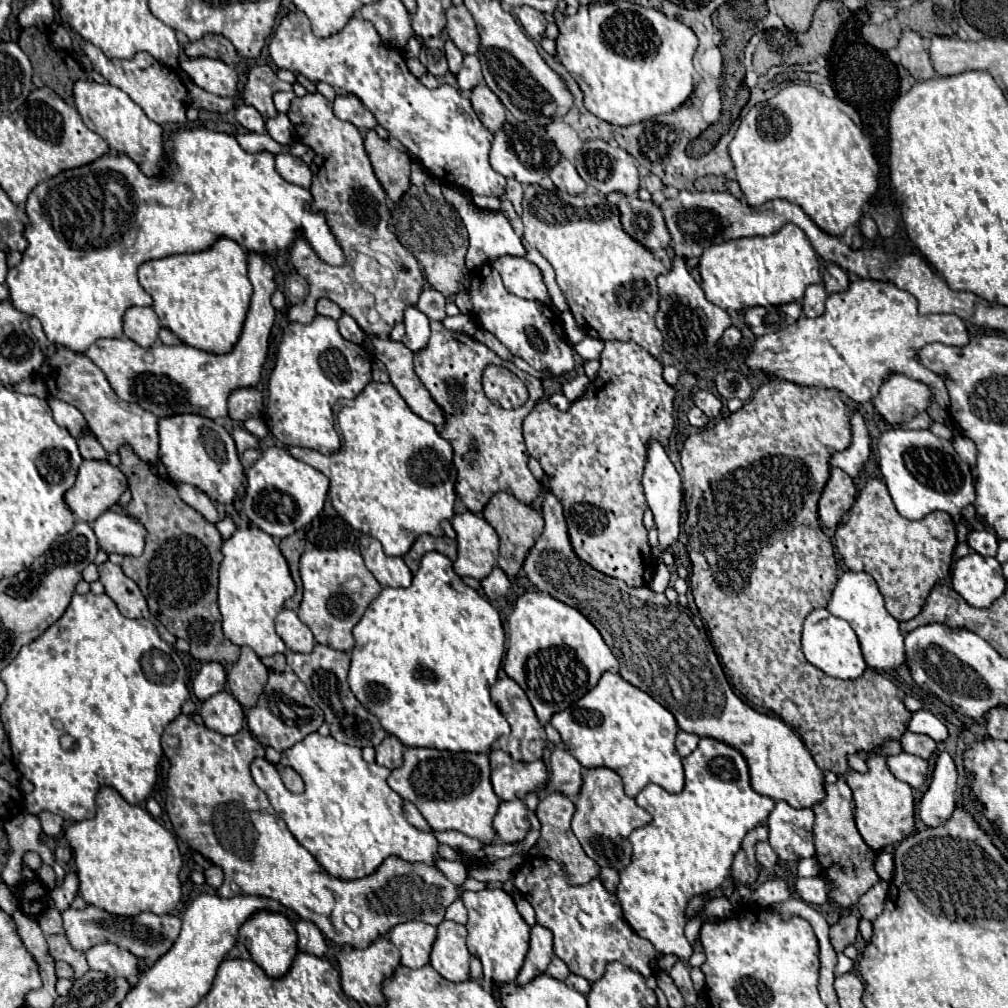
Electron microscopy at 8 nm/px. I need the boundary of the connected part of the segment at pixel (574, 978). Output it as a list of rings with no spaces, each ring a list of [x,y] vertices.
[[[570,973],[568,977],[566,977],[566,981],[564,981],[568,987],[572,987],[572,989],[576,989],[576,991],[580,991],[582,995],[586,995],[588,991],[590,991],[590,983],[584,979],[584,977],[580,977],[580,975],[574,975],[574,973]]]

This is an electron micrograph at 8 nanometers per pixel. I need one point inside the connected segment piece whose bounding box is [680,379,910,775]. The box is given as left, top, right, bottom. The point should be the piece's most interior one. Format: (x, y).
(751, 483)

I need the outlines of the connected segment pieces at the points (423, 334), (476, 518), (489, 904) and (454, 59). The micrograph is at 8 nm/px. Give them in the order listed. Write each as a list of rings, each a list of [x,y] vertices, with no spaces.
[[[410,305],[404,313],[404,323],[406,323],[406,335],[402,343],[412,351],[422,349],[422,345],[426,345],[430,337],[430,327],[428,327],[430,319],[418,309],[418,305]]]
[[[472,511],[454,515],[452,527],[458,541],[454,571],[460,577],[488,577],[498,559],[498,535],[494,527],[480,513]]]
[[[482,889],[482,891],[466,891],[462,901],[468,909],[468,949],[478,955],[484,965],[484,979],[496,983],[514,981],[520,973],[524,957],[528,953],[530,927],[522,919],[516,909],[514,899],[504,889]]]
[[[448,39],[446,41],[446,59],[448,59],[448,65],[450,65],[450,71],[456,75],[460,65],[462,65],[462,51]]]

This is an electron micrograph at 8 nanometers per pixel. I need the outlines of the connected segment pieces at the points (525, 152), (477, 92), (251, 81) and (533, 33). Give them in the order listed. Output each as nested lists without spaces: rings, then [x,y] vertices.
[[[506,121],[494,133],[492,151],[490,151],[490,165],[494,171],[502,173],[504,177],[514,177],[516,181],[520,181],[524,185],[530,185],[530,183],[538,183],[542,177],[546,177],[548,169],[558,163],[558,157],[560,157],[560,153],[554,147],[552,139],[546,135],[544,127],[526,125],[522,121],[516,121],[516,125],[512,125]]]
[[[476,85],[470,93],[470,101],[474,105],[474,111],[478,113],[478,119],[494,133],[498,125],[506,121],[506,109],[502,101],[492,93],[486,85]]]
[[[256,65],[248,73],[248,81],[242,93],[244,103],[256,107],[262,117],[274,117],[276,107],[272,103],[272,95],[276,91],[290,91],[292,85],[286,81],[280,81],[270,65]]]
[[[524,5],[524,7],[518,9],[516,17],[520,19],[526,35],[532,37],[536,43],[540,43],[542,37],[544,37],[544,15],[540,11],[536,11],[534,7]]]

